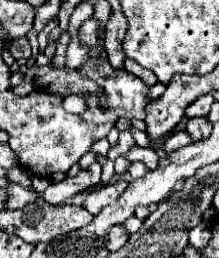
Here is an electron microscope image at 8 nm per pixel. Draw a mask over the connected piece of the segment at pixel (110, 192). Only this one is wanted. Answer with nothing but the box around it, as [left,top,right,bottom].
[83,181,127,215]

